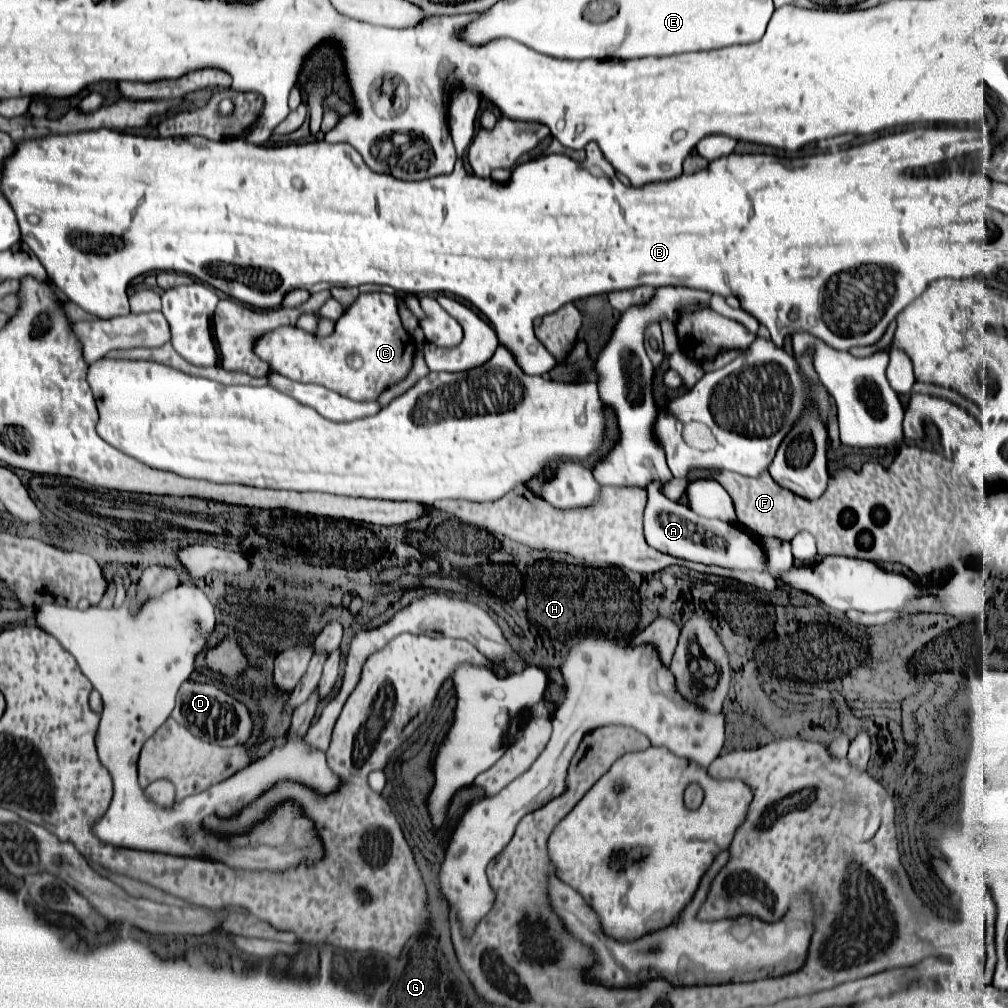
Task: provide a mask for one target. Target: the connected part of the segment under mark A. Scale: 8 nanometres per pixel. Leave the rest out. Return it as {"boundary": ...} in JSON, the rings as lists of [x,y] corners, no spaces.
{"boundary":[[[664,495],[656,497],[656,515],[644,517],[644,535],[650,547],[670,553],[672,557],[682,557],[688,561],[718,565],[726,569],[750,569],[750,571],[768,571],[768,557],[762,545],[752,539],[738,525],[730,525],[718,519],[704,519],[692,513],[686,505],[666,501]]]}

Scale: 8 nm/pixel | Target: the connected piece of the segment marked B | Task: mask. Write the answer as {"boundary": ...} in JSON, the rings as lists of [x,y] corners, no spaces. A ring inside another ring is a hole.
{"boundary":[[[918,127],[918,129],[908,129],[908,131],[902,131],[902,133],[894,133],[894,135],[886,135],[886,137],[878,137],[874,141],[868,141],[868,143],[862,143],[862,145],[856,145],[856,147],[850,147],[850,149],[840,149],[840,151],[834,151],[834,153],[820,153],[820,155],[810,155],[810,157],[798,157],[798,159],[788,159],[788,157],[776,157],[776,155],[726,155],[726,157],[720,157],[716,161],[712,161],[706,169],[698,171],[698,173],[692,173],[692,175],[680,175],[672,181],[662,181],[662,183],[648,183],[644,187],[632,187],[632,185],[622,185],[616,175],[612,177],[606,177],[604,173],[604,159],[602,157],[594,157],[594,167],[600,169],[600,173],[590,173],[584,165],[576,163],[574,159],[570,159],[568,155],[546,155],[546,157],[540,157],[540,159],[532,159],[528,163],[522,163],[514,169],[514,175],[510,177],[510,183],[494,183],[492,179],[482,179],[482,177],[476,177],[476,175],[468,175],[462,167],[462,163],[458,163],[454,167],[454,171],[450,175],[438,175],[438,177],[430,177],[430,179],[422,179],[422,181],[400,181],[400,179],[394,179],[392,175],[380,175],[380,173],[374,173],[372,169],[366,167],[366,163],[362,161],[362,157],[356,153],[356,149],[352,149],[352,145],[348,143],[328,143],[328,141],[314,141],[314,143],[306,143],[306,145],[284,145],[284,147],[260,147],[260,145],[252,145],[252,143],[246,143],[246,141],[240,141],[234,143],[226,143],[226,141],[210,141],[210,139],[204,139],[204,137],[168,137],[168,139],[152,139],[152,137],[138,137],[138,135],[126,135],[126,133],[114,133],[110,129],[98,129],[98,131],[84,131],[84,133],[70,133],[70,135],[64,135],[64,137],[44,137],[44,141],[26,141],[26,143],[20,143],[18,145],[18,151],[6,161],[4,165],[4,177],[2,177],[2,189],[4,189],[4,195],[6,199],[14,205],[14,211],[16,211],[16,217],[18,217],[18,223],[20,223],[20,231],[22,231],[22,241],[28,243],[28,247],[36,253],[36,257],[40,259],[40,263],[44,265],[46,273],[48,273],[48,279],[52,279],[52,283],[70,299],[74,301],[76,305],[80,305],[84,311],[100,317],[100,319],[112,319],[112,317],[118,317],[118,315],[126,315],[130,313],[130,307],[128,307],[128,295],[126,295],[126,287],[128,283],[142,275],[142,273],[148,273],[148,271],[176,271],[176,273],[188,273],[190,277],[196,277],[208,285],[212,285],[214,289],[226,293],[228,297],[236,299],[236,301],[242,301],[246,305],[252,305],[252,307],[258,307],[258,309],[276,309],[280,307],[284,295],[292,289],[306,289],[310,293],[316,293],[316,291],[322,291],[322,289],[330,289],[332,285],[340,285],[340,287],[360,287],[364,283],[374,283],[374,285],[390,285],[392,289],[396,289],[396,293],[452,293],[456,297],[462,297],[466,301],[470,301],[474,307],[478,307],[486,319],[492,323],[492,327],[496,329],[496,335],[500,339],[502,345],[508,345],[508,349],[512,349],[512,353],[516,353],[516,361],[520,361],[520,367],[526,371],[526,373],[548,373],[554,365],[556,365],[556,359],[544,349],[544,345],[540,345],[536,341],[536,335],[534,335],[534,319],[536,317],[542,317],[542,315],[548,315],[552,311],[558,311],[562,305],[566,303],[572,303],[576,299],[584,299],[584,297],[592,297],[592,295],[602,295],[602,293],[612,293],[612,291],[620,291],[620,289],[634,289],[634,287],[640,287],[640,285],[650,285],[650,287],[664,287],[664,285],[682,285],[682,287],[690,287],[690,289],[702,289],[702,291],[708,291],[708,293],[716,293],[716,295],[722,295],[722,297],[728,297],[730,293],[736,295],[742,303],[742,309],[746,313],[750,313],[752,317],[758,319],[760,325],[766,325],[768,331],[770,331],[770,339],[782,347],[784,343],[784,337],[786,333],[792,333],[792,321],[788,319],[788,311],[792,307],[798,307],[800,309],[800,327],[806,329],[808,333],[820,337],[822,341],[826,341],[828,345],[832,345],[834,349],[842,349],[842,351],[848,351],[850,347],[856,347],[856,345],[872,345],[876,343],[890,321],[896,319],[896,315],[908,305],[912,303],[932,281],[936,279],[942,279],[942,277],[952,277],[952,279],[964,279],[964,277],[974,277],[978,273],[984,273],[986,271],[986,265],[984,267],[976,267],[976,261],[980,259],[986,259],[984,257],[984,251],[988,249],[988,231],[986,231],[986,213],[988,213],[988,205],[984,205],[984,173],[980,173],[976,167],[978,167],[978,155],[982,151],[982,141],[980,141],[980,131],[978,129],[956,129],[956,127]],[[844,183],[864,183],[864,195],[854,195],[850,193],[850,185],[844,185]],[[854,201],[864,201],[864,205],[860,207],[854,207],[856,203]],[[32,215],[38,215],[40,221],[38,223],[30,223],[30,217]],[[116,241],[122,241],[120,247],[116,247]]]}

